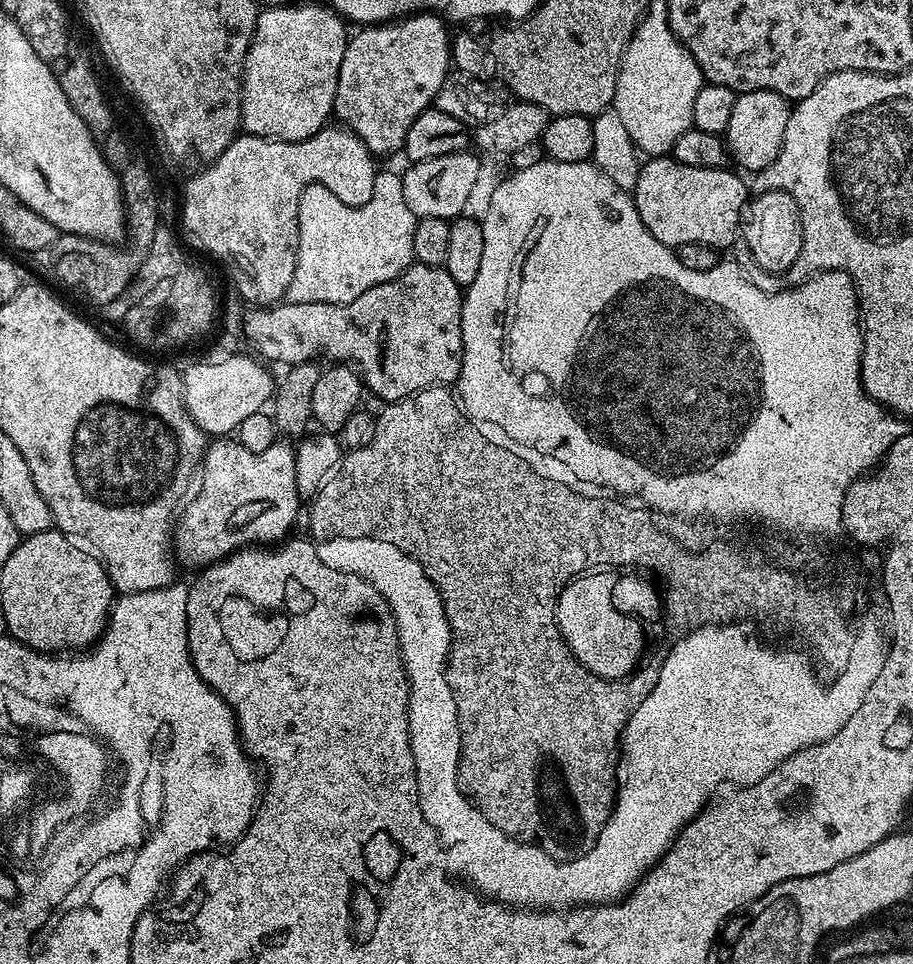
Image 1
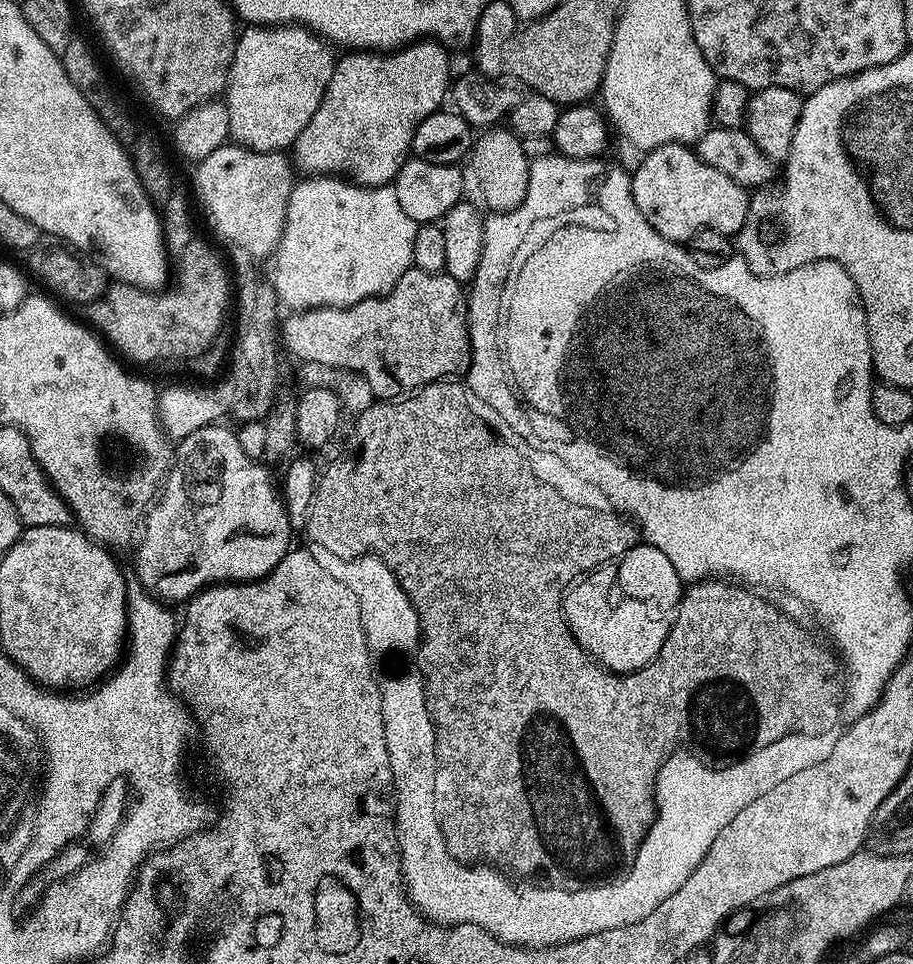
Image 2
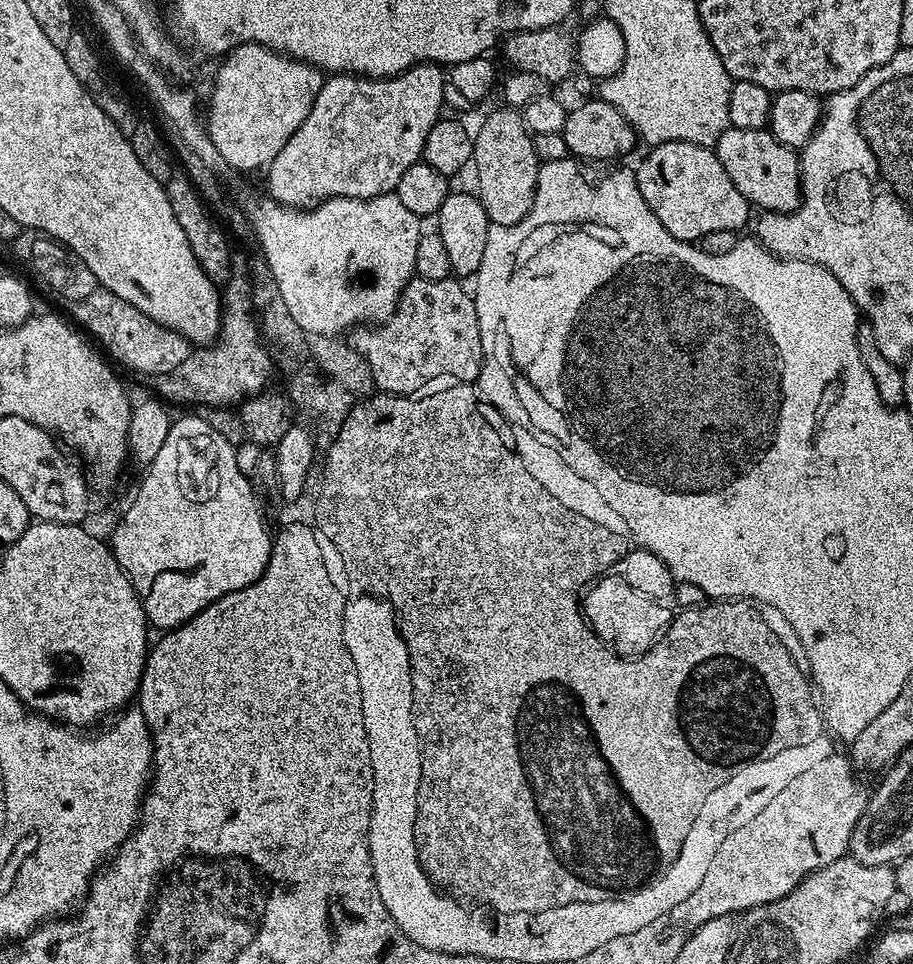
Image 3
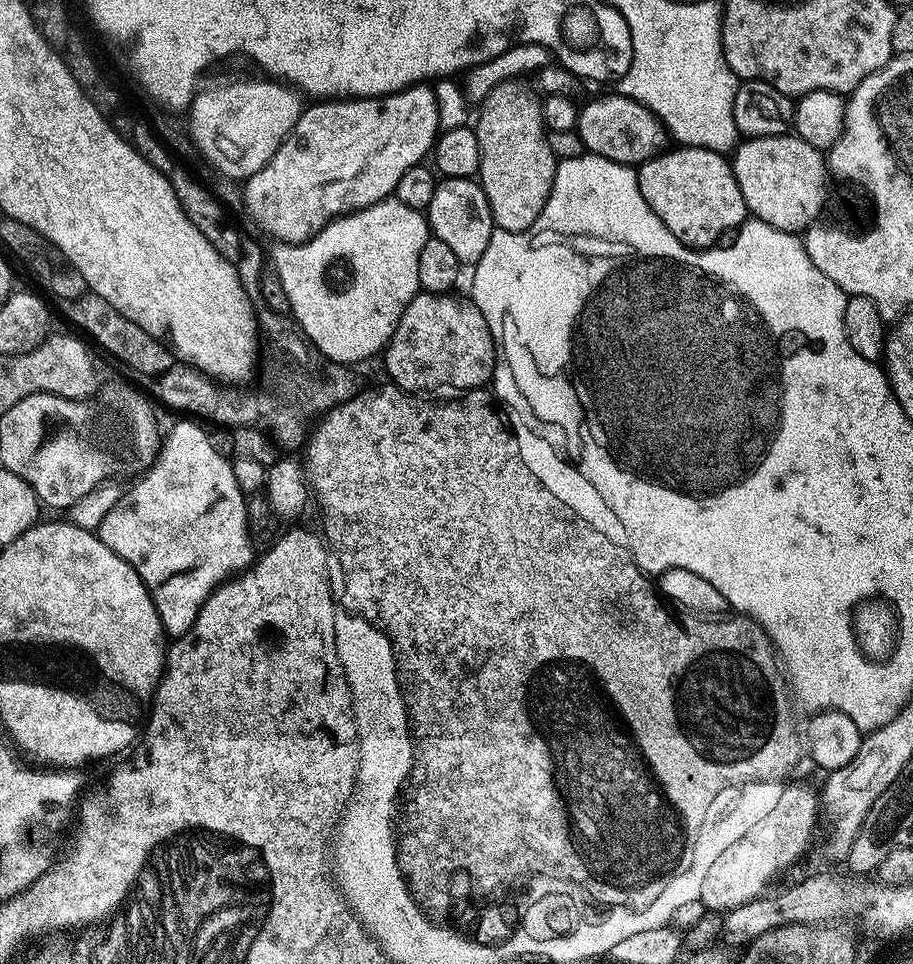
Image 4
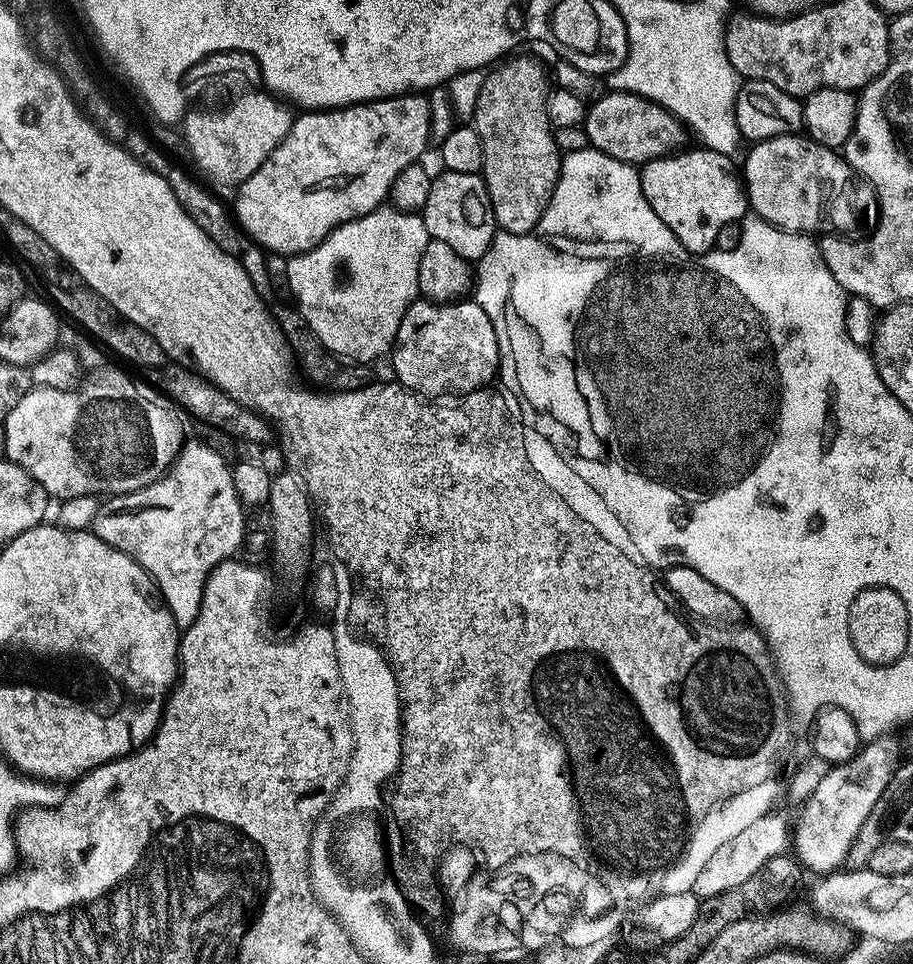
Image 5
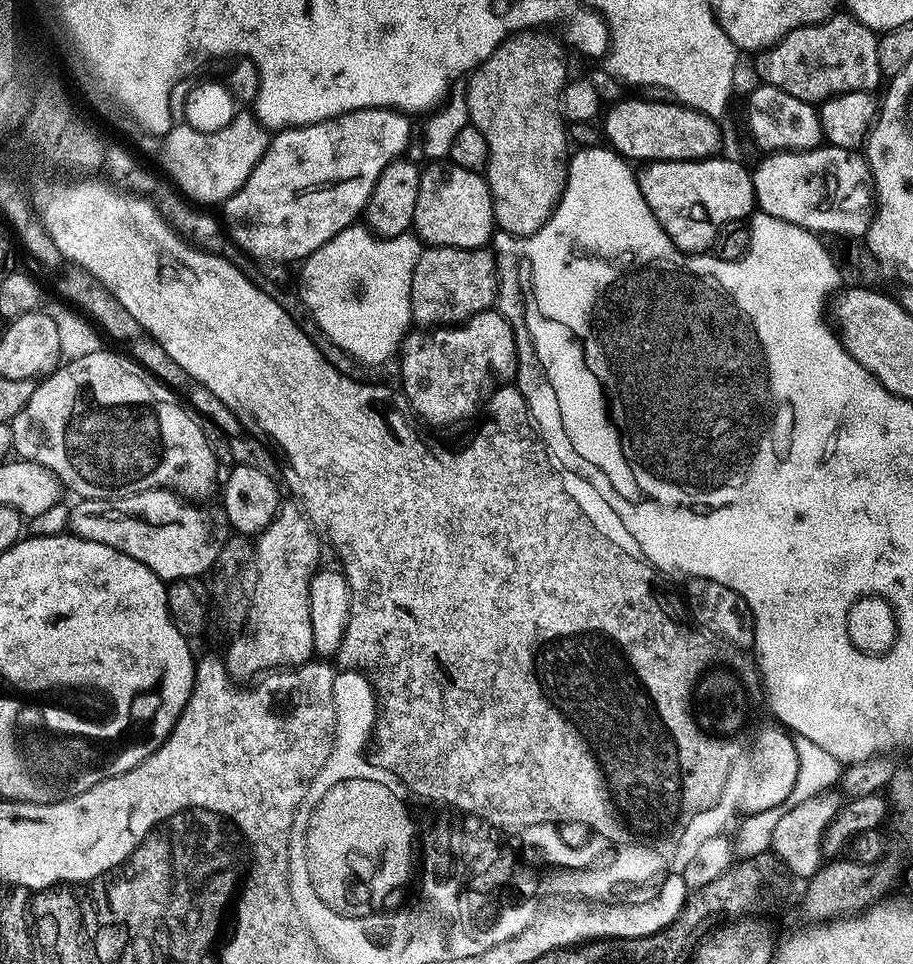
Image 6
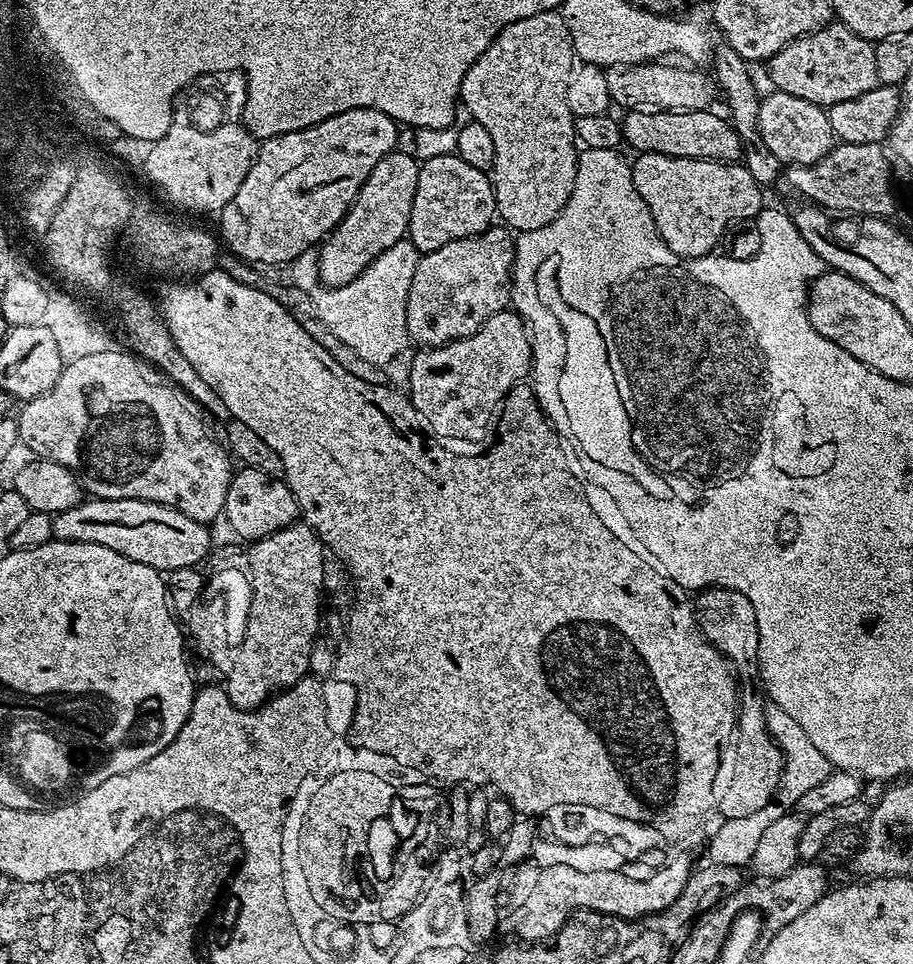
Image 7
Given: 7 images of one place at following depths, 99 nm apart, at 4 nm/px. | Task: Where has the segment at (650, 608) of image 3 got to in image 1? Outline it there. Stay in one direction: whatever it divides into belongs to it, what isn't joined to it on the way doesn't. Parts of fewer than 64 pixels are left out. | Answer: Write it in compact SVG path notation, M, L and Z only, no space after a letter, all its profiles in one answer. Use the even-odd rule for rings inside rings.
M592 570L573 577L556 601L556 621L560 633L580 664L594 674L619 681L632 674L644 650L643 623L626 613L620 613L609 599L617 577L608 570Z

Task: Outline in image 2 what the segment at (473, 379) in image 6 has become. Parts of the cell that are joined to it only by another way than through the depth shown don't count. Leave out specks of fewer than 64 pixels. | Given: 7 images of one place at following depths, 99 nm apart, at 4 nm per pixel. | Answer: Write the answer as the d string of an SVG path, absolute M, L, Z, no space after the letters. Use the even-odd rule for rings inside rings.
M415 266L407 268L402 274L402 278L398 278L396 285L384 296L371 296L349 308L305 308L293 311L291 314L288 314L285 320L283 317L282 323L278 328L278 336L282 341L283 349L285 346L292 355L297 356L297 361L316 362L332 368L348 369L361 375L362 378L366 378L375 399L380 402L391 402L403 397L405 394L411 394L416 391L416 388L425 386L426 382L431 381L433 377L467 373L472 361L472 343L468 333L468 296L466 295L465 285L458 283L444 272L427 272Z

